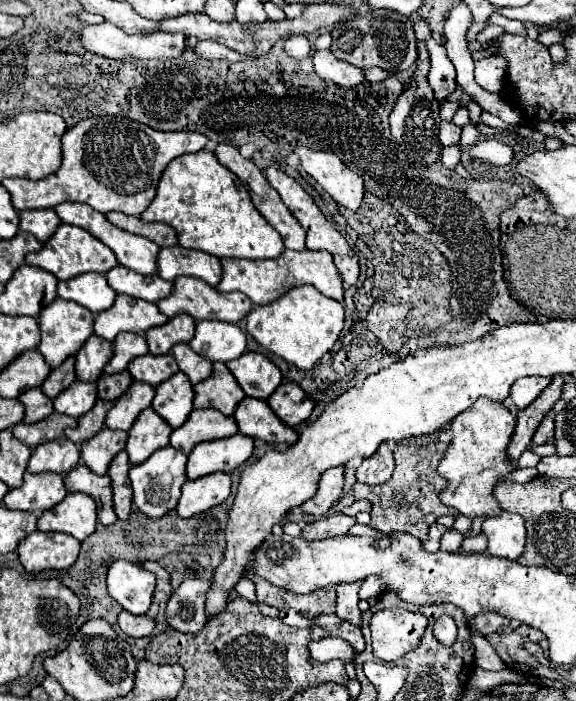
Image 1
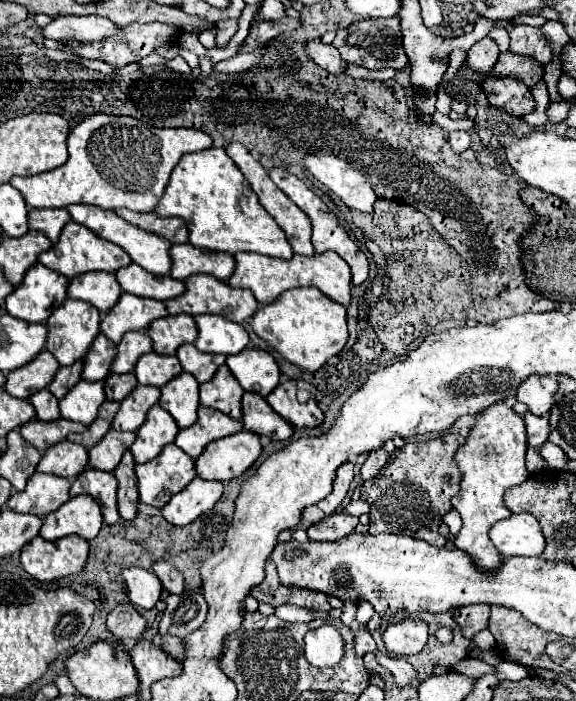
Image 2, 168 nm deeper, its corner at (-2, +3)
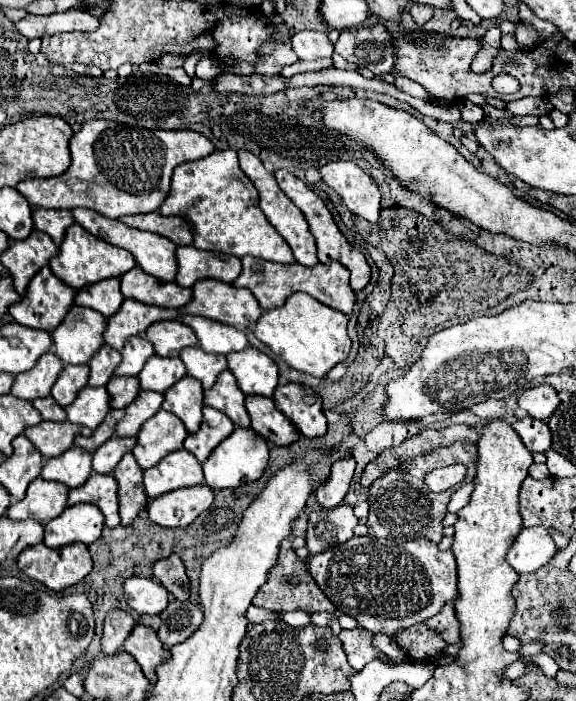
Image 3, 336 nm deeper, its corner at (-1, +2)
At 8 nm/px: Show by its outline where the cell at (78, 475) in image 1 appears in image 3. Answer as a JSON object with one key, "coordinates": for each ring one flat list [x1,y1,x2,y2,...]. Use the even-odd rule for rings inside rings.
{"coordinates":[[93,473,85,485,69,491,69,505,91,503,101,509,105,515,107,527,117,527,121,523,119,517,119,501,117,501,117,479,113,475]]}

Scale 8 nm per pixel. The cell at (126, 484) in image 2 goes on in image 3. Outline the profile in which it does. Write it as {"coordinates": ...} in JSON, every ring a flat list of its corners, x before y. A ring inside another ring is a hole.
{"coordinates":[[127,453,119,467,113,471,119,481,119,515,121,525,131,525,141,509,147,505,147,495,143,491,143,469,131,453]]}

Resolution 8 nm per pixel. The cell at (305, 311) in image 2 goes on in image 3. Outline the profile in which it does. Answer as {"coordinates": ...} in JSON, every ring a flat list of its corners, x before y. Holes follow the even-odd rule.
{"coordinates":[[293,293,285,305,269,309,261,315,255,325,255,337,269,345,271,351,279,355,289,367,323,379,337,363,343,363,349,355,351,339,347,335,347,321,347,315,321,305,321,301,313,299,311,295]]}

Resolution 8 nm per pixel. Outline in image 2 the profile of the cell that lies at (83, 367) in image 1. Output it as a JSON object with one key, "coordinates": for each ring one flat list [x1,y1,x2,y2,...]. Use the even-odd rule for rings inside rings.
{"coordinates":[[98,334,96,340,92,342,88,354,84,356,82,378,92,380,92,382,104,380,110,372,110,364,114,360,114,356,116,356,116,344,110,342,104,334]]}

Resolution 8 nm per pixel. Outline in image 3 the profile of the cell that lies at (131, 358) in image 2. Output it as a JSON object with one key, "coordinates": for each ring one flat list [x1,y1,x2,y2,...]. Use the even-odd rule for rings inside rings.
{"coordinates":[[137,335,125,343,121,355,123,355,123,361,121,361,121,367,117,367,115,375,133,375,135,377,135,375,139,375,139,371,147,363,147,359,155,355,155,351,153,351,153,345,145,337]]}

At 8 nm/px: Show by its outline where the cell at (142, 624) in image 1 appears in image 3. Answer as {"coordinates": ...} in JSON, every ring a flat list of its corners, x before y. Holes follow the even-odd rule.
{"coordinates":[[113,609,105,615,103,625,103,639,101,639,101,651,103,655,115,655,121,651,123,641,129,637,131,629,135,627,135,619,121,609]]}

